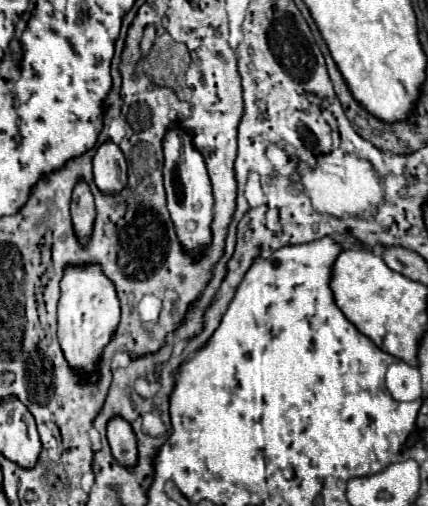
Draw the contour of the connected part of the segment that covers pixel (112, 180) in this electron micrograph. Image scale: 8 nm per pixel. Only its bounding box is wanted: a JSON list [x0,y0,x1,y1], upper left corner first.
[94,141,128,195]

